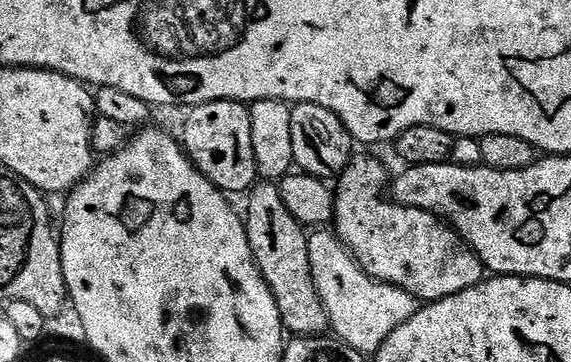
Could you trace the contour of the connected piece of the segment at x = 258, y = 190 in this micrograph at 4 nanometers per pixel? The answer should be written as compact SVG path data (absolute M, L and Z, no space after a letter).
M256 184L250 190L247 199L245 224L249 243L255 256L255 262L259 264L259 270L271 288L271 294L275 296L284 330L288 334L301 337L326 334L329 329L327 308L319 298L319 292L313 279L309 247L307 246L309 237L304 226L300 225L297 219L293 219L289 207L285 207L285 199L281 199L278 184Z

